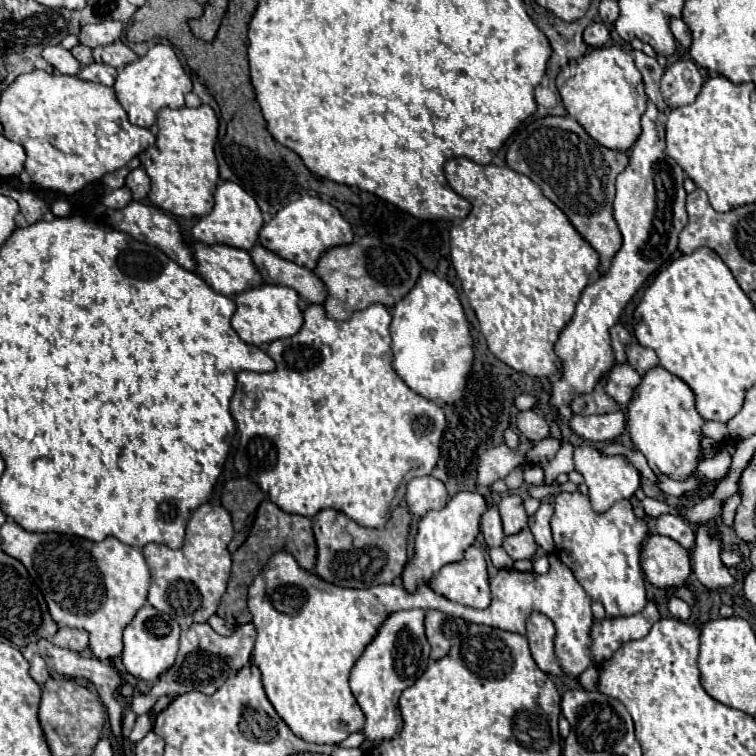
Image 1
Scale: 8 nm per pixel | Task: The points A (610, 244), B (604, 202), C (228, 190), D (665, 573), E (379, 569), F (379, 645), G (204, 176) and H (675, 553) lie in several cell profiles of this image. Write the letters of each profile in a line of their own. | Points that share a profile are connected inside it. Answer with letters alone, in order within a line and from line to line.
A B
C
D H
E
F
G

